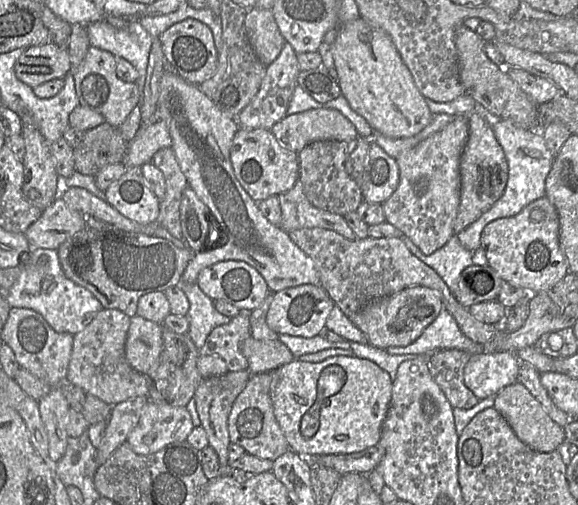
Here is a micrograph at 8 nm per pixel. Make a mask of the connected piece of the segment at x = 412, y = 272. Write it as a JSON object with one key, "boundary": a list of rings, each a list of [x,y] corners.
{"boundary":[[[303,228],[289,232],[292,241],[315,264],[321,286],[346,316],[360,310],[371,301],[393,295],[411,286],[425,286],[440,293],[444,308],[456,320],[459,329],[476,343],[486,343],[498,334],[506,334],[492,324],[476,320],[468,308],[462,306],[435,270],[426,265],[399,238],[364,238],[349,240],[340,234],[323,228]]]}

